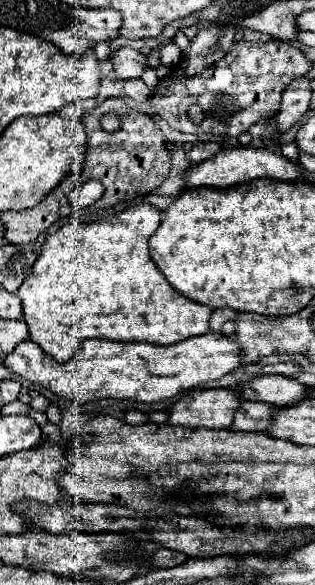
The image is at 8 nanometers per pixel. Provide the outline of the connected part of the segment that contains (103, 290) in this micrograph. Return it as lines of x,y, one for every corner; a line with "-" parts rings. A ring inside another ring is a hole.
140,203
112,221
84,223
72,217
68,225
48,235
30,277
18,289
30,339
64,363
76,355
84,339
172,345
208,333
212,309
172,289
148,257
148,239
160,219
160,209

